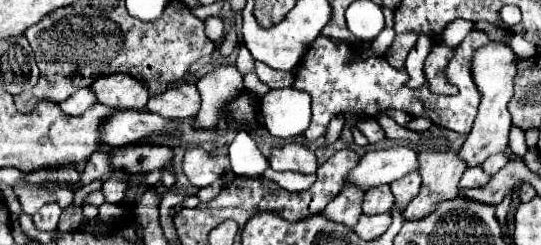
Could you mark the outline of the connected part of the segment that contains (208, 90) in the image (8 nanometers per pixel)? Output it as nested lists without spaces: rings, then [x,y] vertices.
[[[220,65],[210,75],[202,77],[198,81],[198,91],[202,93],[202,109],[192,121],[192,127],[196,131],[218,127],[218,123],[222,123],[222,107],[226,107],[226,99],[234,99],[234,95],[242,89],[242,75],[234,65]]]

